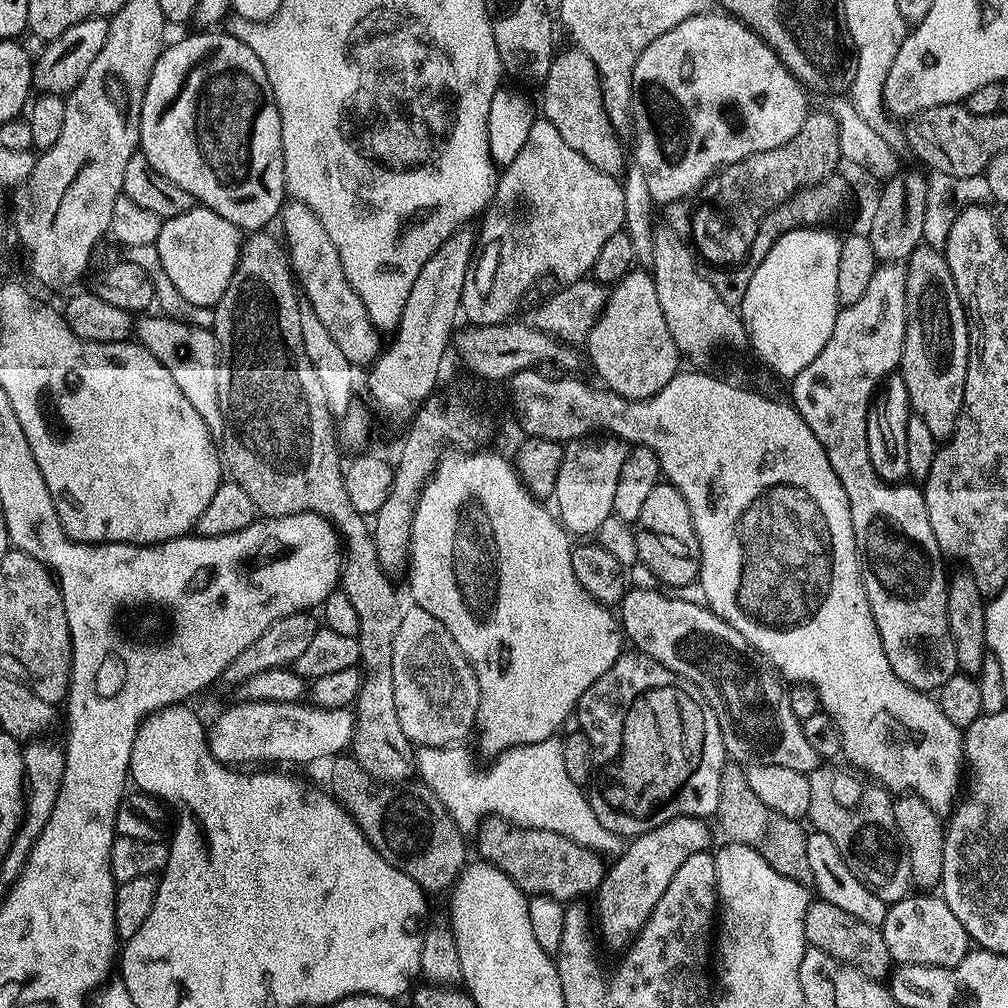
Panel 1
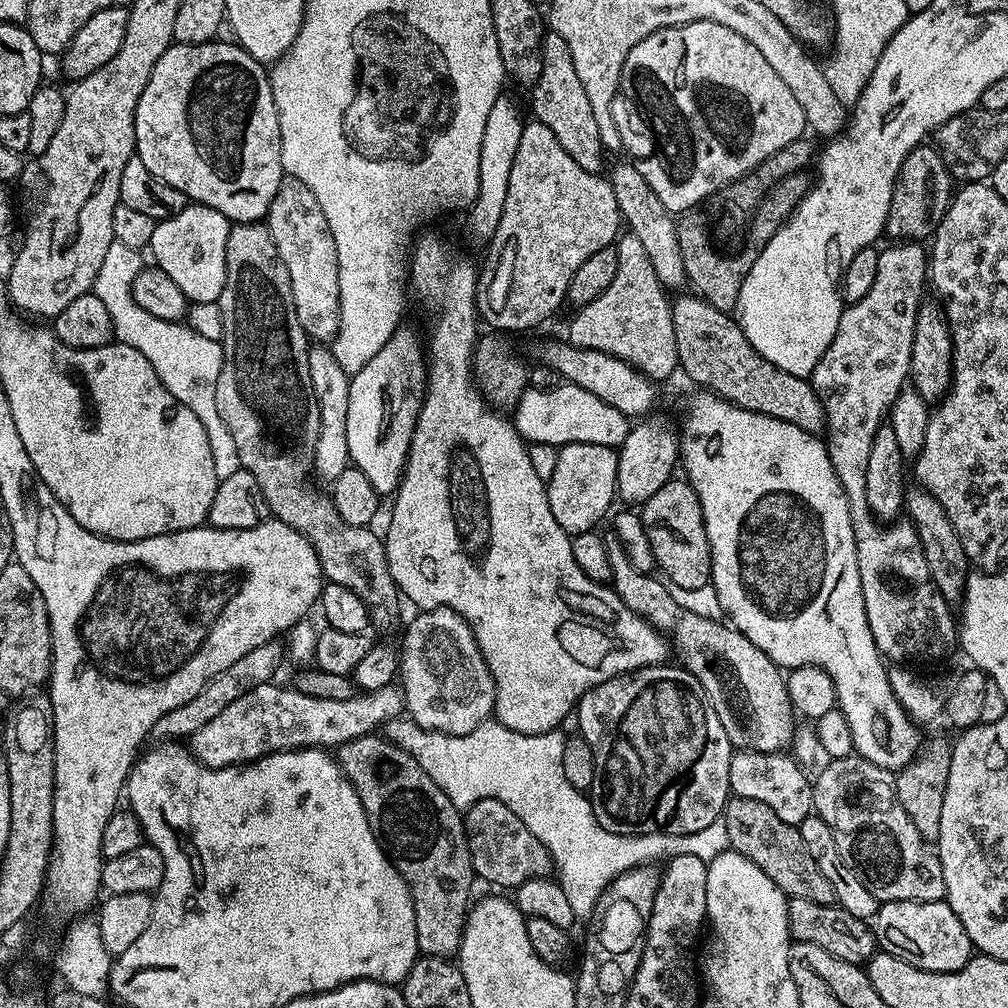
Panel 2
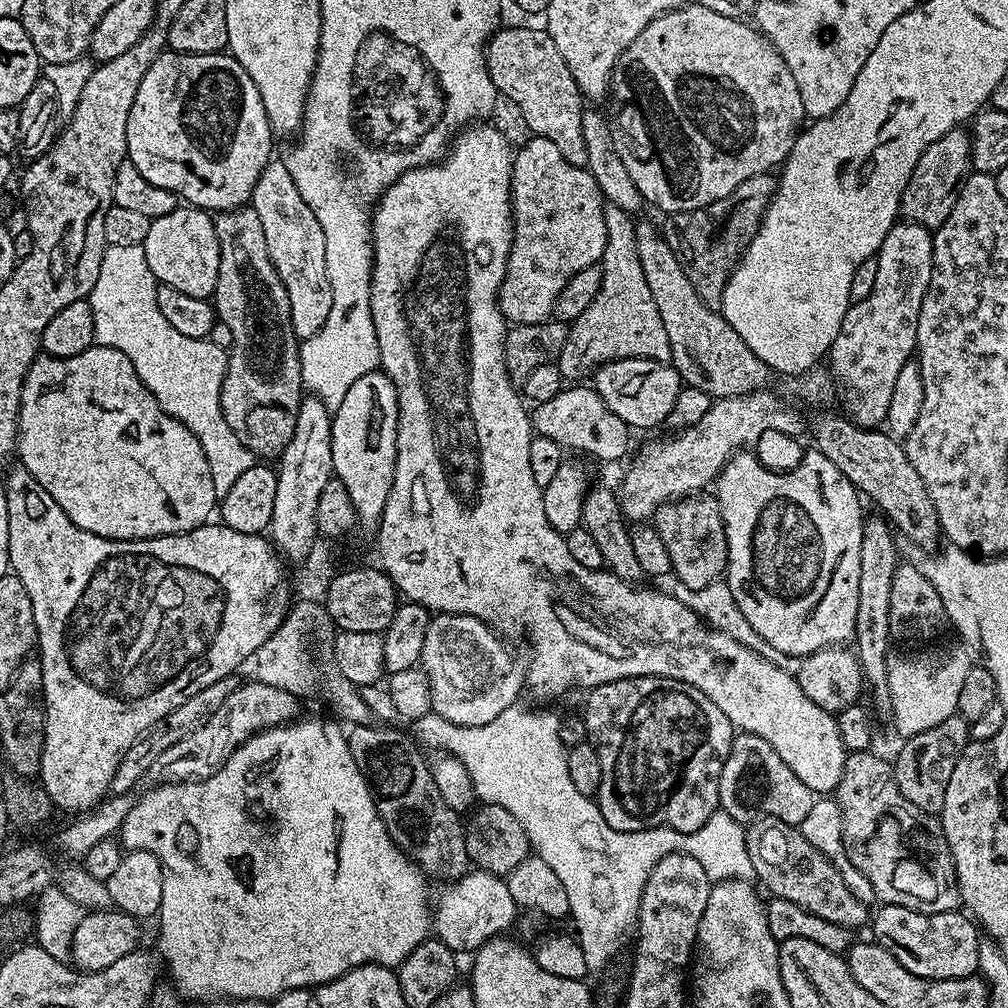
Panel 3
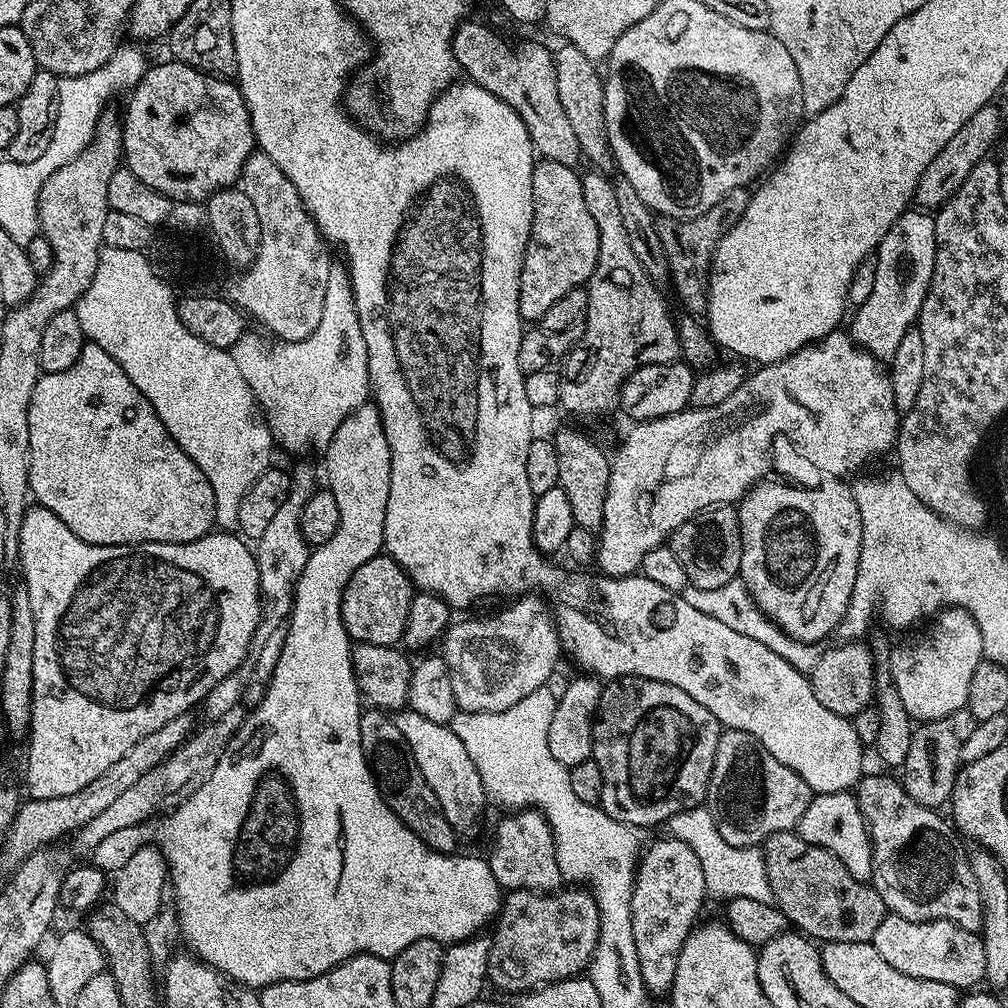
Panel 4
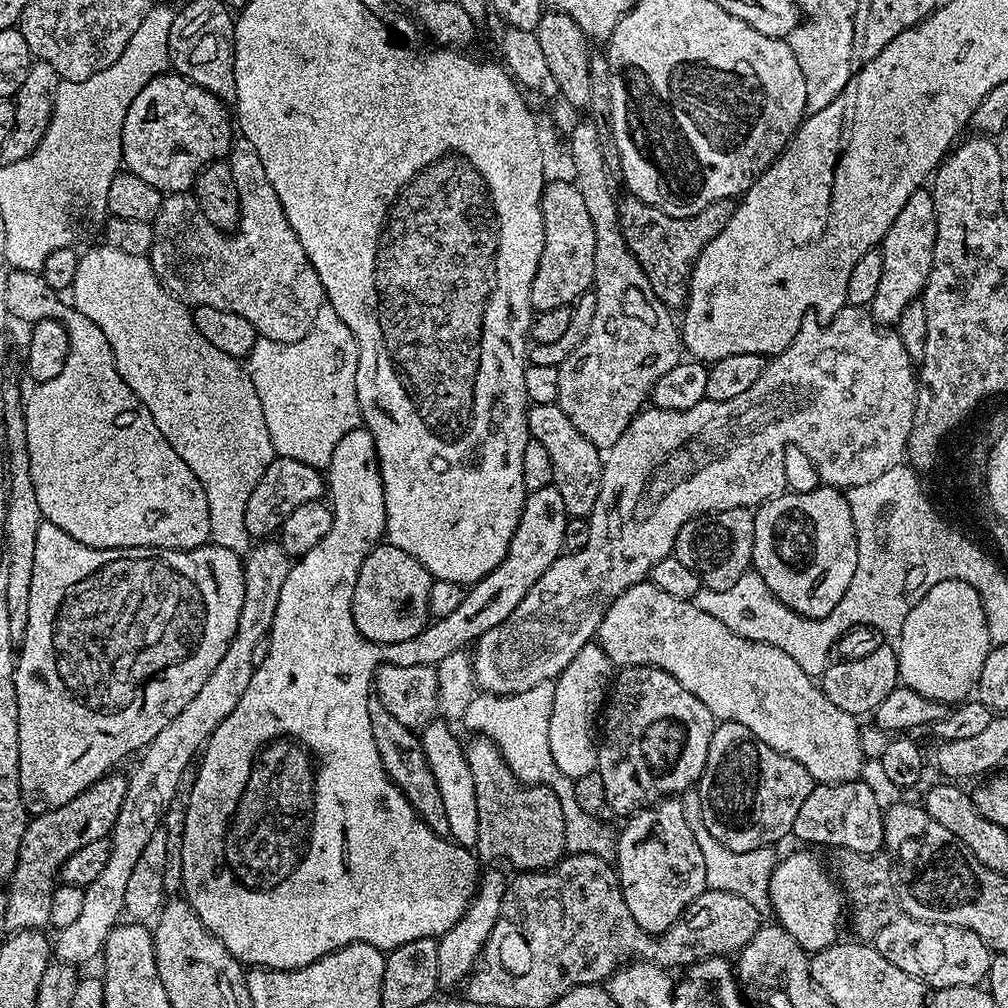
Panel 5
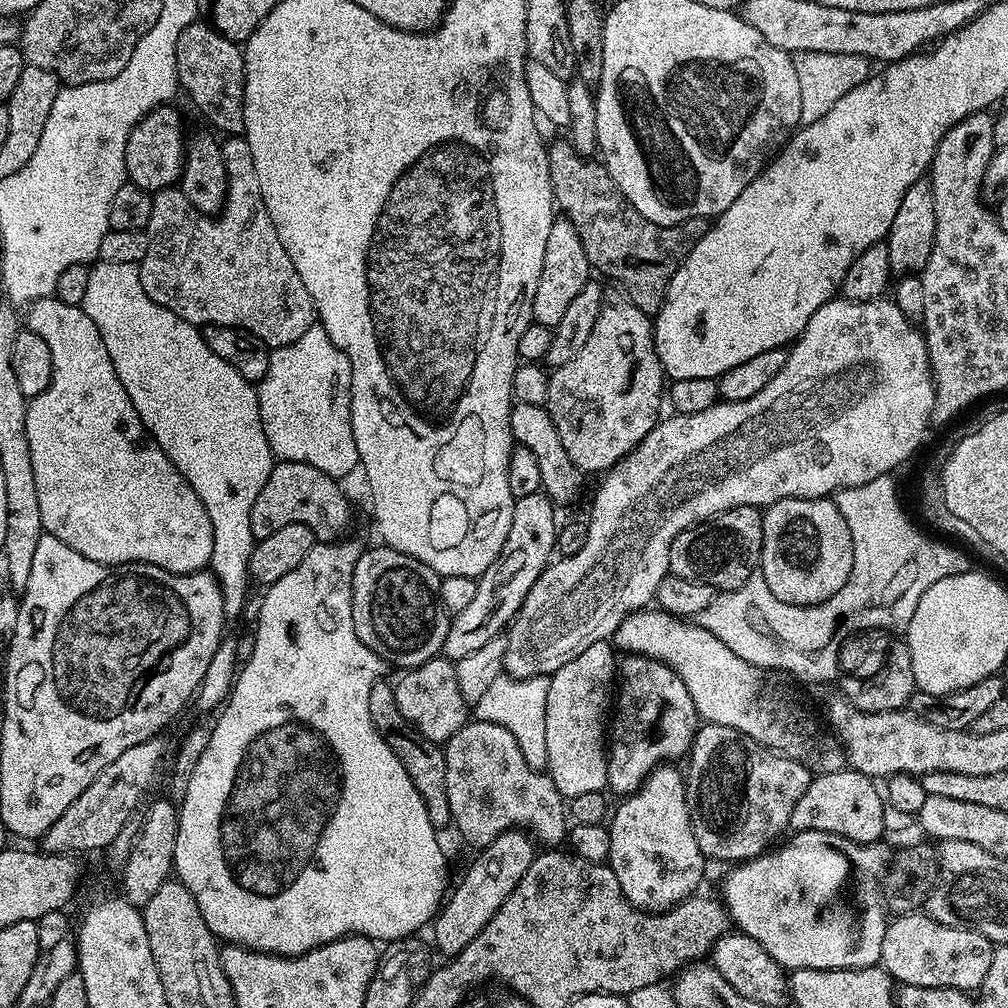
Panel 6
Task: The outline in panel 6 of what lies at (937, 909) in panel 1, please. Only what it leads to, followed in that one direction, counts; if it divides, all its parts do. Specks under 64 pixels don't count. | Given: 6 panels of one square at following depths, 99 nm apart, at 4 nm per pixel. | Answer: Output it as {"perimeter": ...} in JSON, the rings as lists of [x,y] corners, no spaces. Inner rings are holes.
{"perimeter":[[[914,911],[897,915],[889,923],[882,938],[879,967],[901,985],[958,988],[961,992],[971,993],[979,989],[986,978],[986,970],[990,970],[993,947],[992,941],[974,930],[946,926],[927,914]]]}

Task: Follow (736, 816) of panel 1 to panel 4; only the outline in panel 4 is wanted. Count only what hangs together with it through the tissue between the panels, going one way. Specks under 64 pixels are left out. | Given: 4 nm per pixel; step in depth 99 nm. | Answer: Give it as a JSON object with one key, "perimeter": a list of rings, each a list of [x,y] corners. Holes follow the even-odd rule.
{"perimeter":[[[795,831],[774,834],[762,845],[766,876],[770,878],[770,890],[777,908],[803,935],[816,942],[871,942],[874,930],[882,926],[888,915],[885,903],[871,883],[854,878],[830,850],[806,842]]]}

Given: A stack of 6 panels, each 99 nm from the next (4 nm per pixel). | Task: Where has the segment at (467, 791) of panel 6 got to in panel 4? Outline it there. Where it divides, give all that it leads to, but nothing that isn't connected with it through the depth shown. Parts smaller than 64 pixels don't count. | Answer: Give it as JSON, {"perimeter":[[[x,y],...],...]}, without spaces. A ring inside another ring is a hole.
{"perimeter":[[[516,810],[504,814],[496,828],[492,853],[487,853],[486,859],[501,889],[551,894],[561,887],[562,877],[552,831],[543,816],[535,810]]]}

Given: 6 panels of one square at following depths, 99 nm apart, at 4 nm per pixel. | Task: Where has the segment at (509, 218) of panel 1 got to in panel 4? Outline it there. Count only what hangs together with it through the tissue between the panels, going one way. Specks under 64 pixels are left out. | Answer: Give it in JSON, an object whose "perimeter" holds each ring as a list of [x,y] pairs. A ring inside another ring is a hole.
{"perimeter":[[[541,159],[534,170],[534,178],[532,179],[532,197],[534,198],[532,233],[528,236],[528,245],[526,246],[526,254],[522,262],[520,285],[518,286],[518,310],[525,322],[540,321],[542,314],[546,314],[546,310],[550,310],[550,306],[554,306],[554,302],[558,302],[558,298],[564,297],[565,294],[570,294],[570,290],[585,287],[596,269],[596,263],[598,262],[598,226],[594,226],[594,218],[591,216],[590,210],[586,210],[586,198],[582,195],[582,182],[580,178],[581,173],[576,168],[562,166],[562,162],[550,162],[546,159]]]}

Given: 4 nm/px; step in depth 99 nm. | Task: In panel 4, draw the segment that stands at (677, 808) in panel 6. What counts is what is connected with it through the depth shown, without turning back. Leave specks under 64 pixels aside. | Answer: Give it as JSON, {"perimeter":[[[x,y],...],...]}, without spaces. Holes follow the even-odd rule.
{"perimeter":[[[663,839],[656,840],[653,844],[651,841],[643,849],[640,863],[636,866],[636,881],[632,887],[634,947],[638,950],[638,962],[642,966],[642,982],[648,993],[656,998],[671,993],[674,974],[678,970],[678,954],[686,938],[692,934],[692,929],[697,927],[701,919],[700,907],[706,901],[706,882],[702,878],[702,862],[698,862],[698,854],[694,854],[694,850],[686,846],[686,842]]]}

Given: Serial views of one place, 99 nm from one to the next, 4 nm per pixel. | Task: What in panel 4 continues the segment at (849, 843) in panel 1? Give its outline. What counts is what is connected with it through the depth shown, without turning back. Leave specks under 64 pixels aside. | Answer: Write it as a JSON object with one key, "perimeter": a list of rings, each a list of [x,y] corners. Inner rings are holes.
{"perimeter":[[[865,775],[856,785],[854,795],[872,840],[870,883],[878,890],[887,911],[907,920],[949,920],[962,926],[962,930],[979,933],[982,913],[978,878],[974,878],[974,870],[970,870],[969,849],[960,845],[961,837],[954,831],[953,825],[945,817],[944,821],[937,809],[914,802],[897,777],[895,780],[892,776]]]}

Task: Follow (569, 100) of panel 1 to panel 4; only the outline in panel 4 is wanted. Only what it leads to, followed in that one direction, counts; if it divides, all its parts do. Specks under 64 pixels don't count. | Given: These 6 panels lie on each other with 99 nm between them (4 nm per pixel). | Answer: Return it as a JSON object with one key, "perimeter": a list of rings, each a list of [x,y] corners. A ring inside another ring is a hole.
{"perimeter":[[[473,18],[465,19],[456,28],[452,49],[461,73],[471,83],[490,90],[494,98],[502,98],[522,118],[532,139],[533,149],[543,159],[562,162],[562,166],[576,168],[581,163],[578,137],[570,126],[566,106],[558,98],[558,78],[553,49],[543,48],[528,40],[525,44],[507,44],[502,37]]]}

